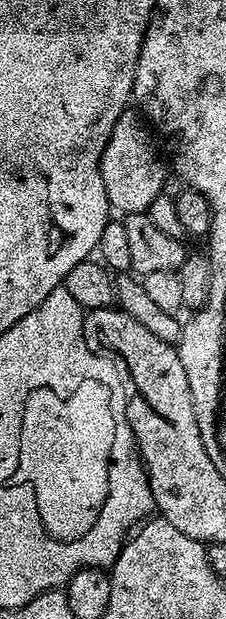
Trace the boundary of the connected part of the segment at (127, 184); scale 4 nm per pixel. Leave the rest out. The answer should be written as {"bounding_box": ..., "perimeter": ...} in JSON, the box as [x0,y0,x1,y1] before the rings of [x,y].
{"bounding_box":[101,110,167,213],"perimeter":[[[126,110],[119,114],[119,122],[115,122],[115,130],[107,138],[107,146],[101,159],[101,177],[103,190],[107,190],[110,209],[121,211],[148,213],[151,202],[162,195],[167,168],[161,165],[157,157],[157,148],[153,145],[154,137],[149,137],[150,129],[140,111]]]}

